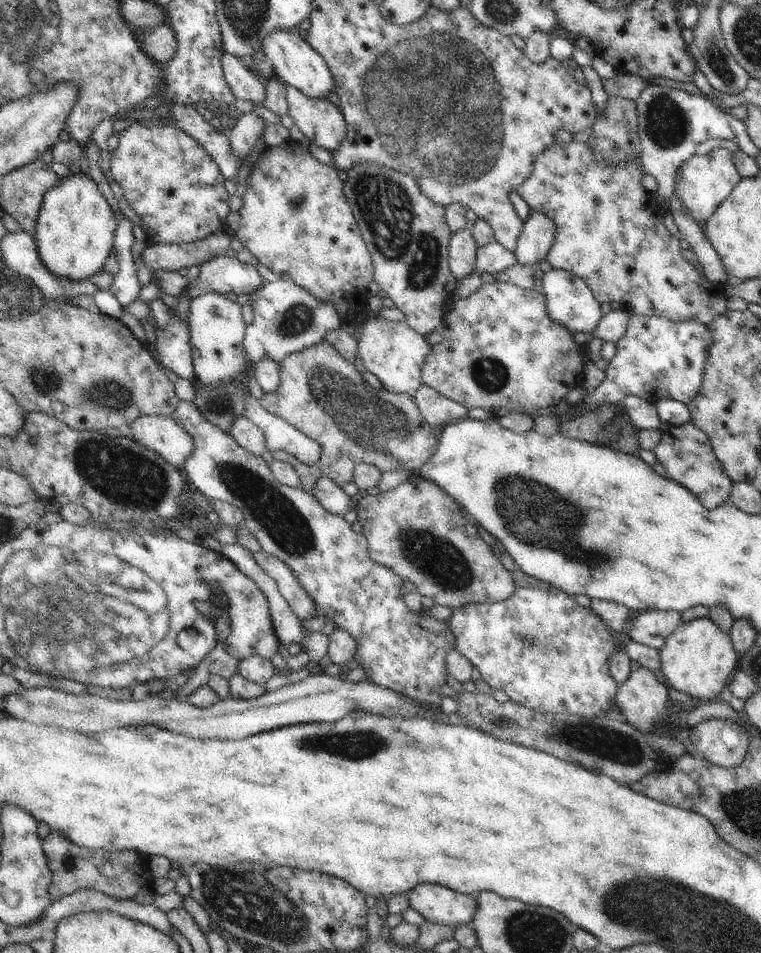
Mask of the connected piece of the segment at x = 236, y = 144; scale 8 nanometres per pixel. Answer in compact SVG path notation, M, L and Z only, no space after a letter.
M254 111L237 116L237 123L231 130L229 141L232 154L242 162L254 148L258 137L264 132L267 122L260 118Z

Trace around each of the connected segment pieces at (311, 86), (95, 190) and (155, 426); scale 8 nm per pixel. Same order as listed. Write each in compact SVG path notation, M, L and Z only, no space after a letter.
M276 29L264 37L261 50L273 64L274 76L309 97L328 97L335 91L335 82L326 61L303 40L297 30Z
M83 172L71 174L44 195L32 234L40 260L49 273L69 281L86 281L103 270L118 223L109 200L109 193L97 173L91 180Z
M164 415L137 418L124 435L159 454L179 471L193 449L193 438L173 418Z

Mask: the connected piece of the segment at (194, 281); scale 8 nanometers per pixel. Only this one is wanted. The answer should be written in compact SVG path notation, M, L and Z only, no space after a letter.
M218 256L206 261L199 275L189 278L184 287L191 302L206 293L220 293L227 296L251 296L266 280L254 265L240 262L237 257Z

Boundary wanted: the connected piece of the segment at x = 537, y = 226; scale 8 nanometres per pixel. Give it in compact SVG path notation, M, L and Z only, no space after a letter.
M531 211L517 240L517 262L530 266L547 258L555 239L556 225L544 211Z

